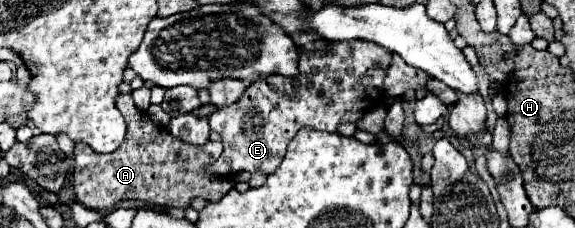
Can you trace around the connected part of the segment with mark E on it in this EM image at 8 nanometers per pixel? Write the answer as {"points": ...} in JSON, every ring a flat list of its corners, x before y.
{"points":[[366,41,330,43,326,51,300,51,300,73,296,77,270,75,268,79,260,79,258,83,252,83,246,89,246,95,240,99,240,103,222,107,208,117,212,131,218,131,222,135,224,153,206,171,220,177,232,177,240,171,274,173,282,163,286,147,298,133,298,129,310,127,320,131,336,131,340,123,356,123,366,111,370,111,376,103,382,101,382,81,386,75,386,67,390,65,390,57,392,55,386,49]]}

